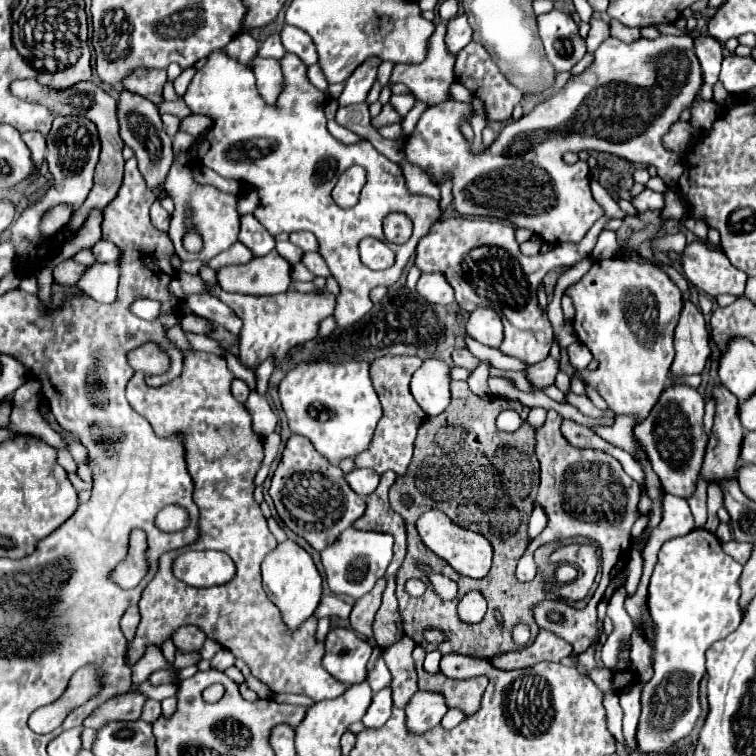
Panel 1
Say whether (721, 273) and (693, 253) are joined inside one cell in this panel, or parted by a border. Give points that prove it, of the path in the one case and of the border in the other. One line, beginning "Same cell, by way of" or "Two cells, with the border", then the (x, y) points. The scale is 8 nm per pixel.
Same cell, by way of (714, 270)

